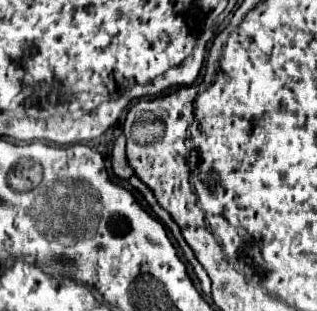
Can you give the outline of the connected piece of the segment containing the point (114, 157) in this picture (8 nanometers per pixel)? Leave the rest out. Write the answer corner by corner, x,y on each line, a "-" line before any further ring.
119,136
115,140
113,154
111,154
111,168
113,168
113,174
121,180
127,180
133,176
133,170
129,168
127,158
125,158
125,136

